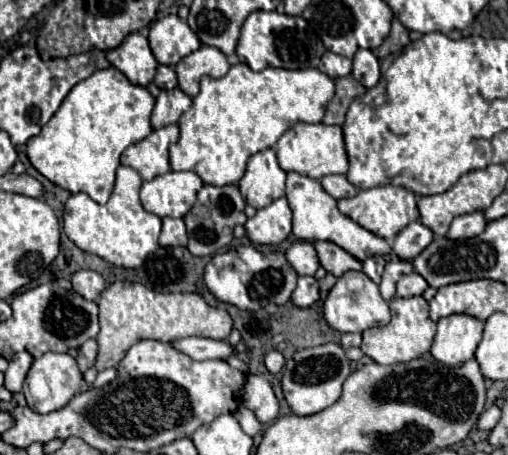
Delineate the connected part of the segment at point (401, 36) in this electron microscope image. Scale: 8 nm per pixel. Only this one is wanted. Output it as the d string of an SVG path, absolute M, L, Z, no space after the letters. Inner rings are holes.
M395 18L389 36L385 38L385 42L383 42L383 44L379 46L379 50L377 50L377 58L383 60L385 56L389 56L389 54L393 54L393 52L403 50L407 44L409 44L409 32L407 32L407 28Z

